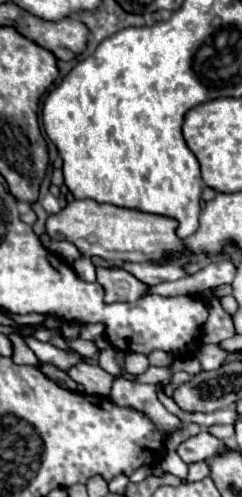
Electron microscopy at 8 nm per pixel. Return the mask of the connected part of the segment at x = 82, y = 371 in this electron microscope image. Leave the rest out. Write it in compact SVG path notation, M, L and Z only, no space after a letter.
M77 363L67 369L67 375L73 381L81 383L85 387L85 393L103 395L103 397L109 395L109 385L111 385L113 377L109 377L109 373L105 373L97 363L93 363L93 365Z

